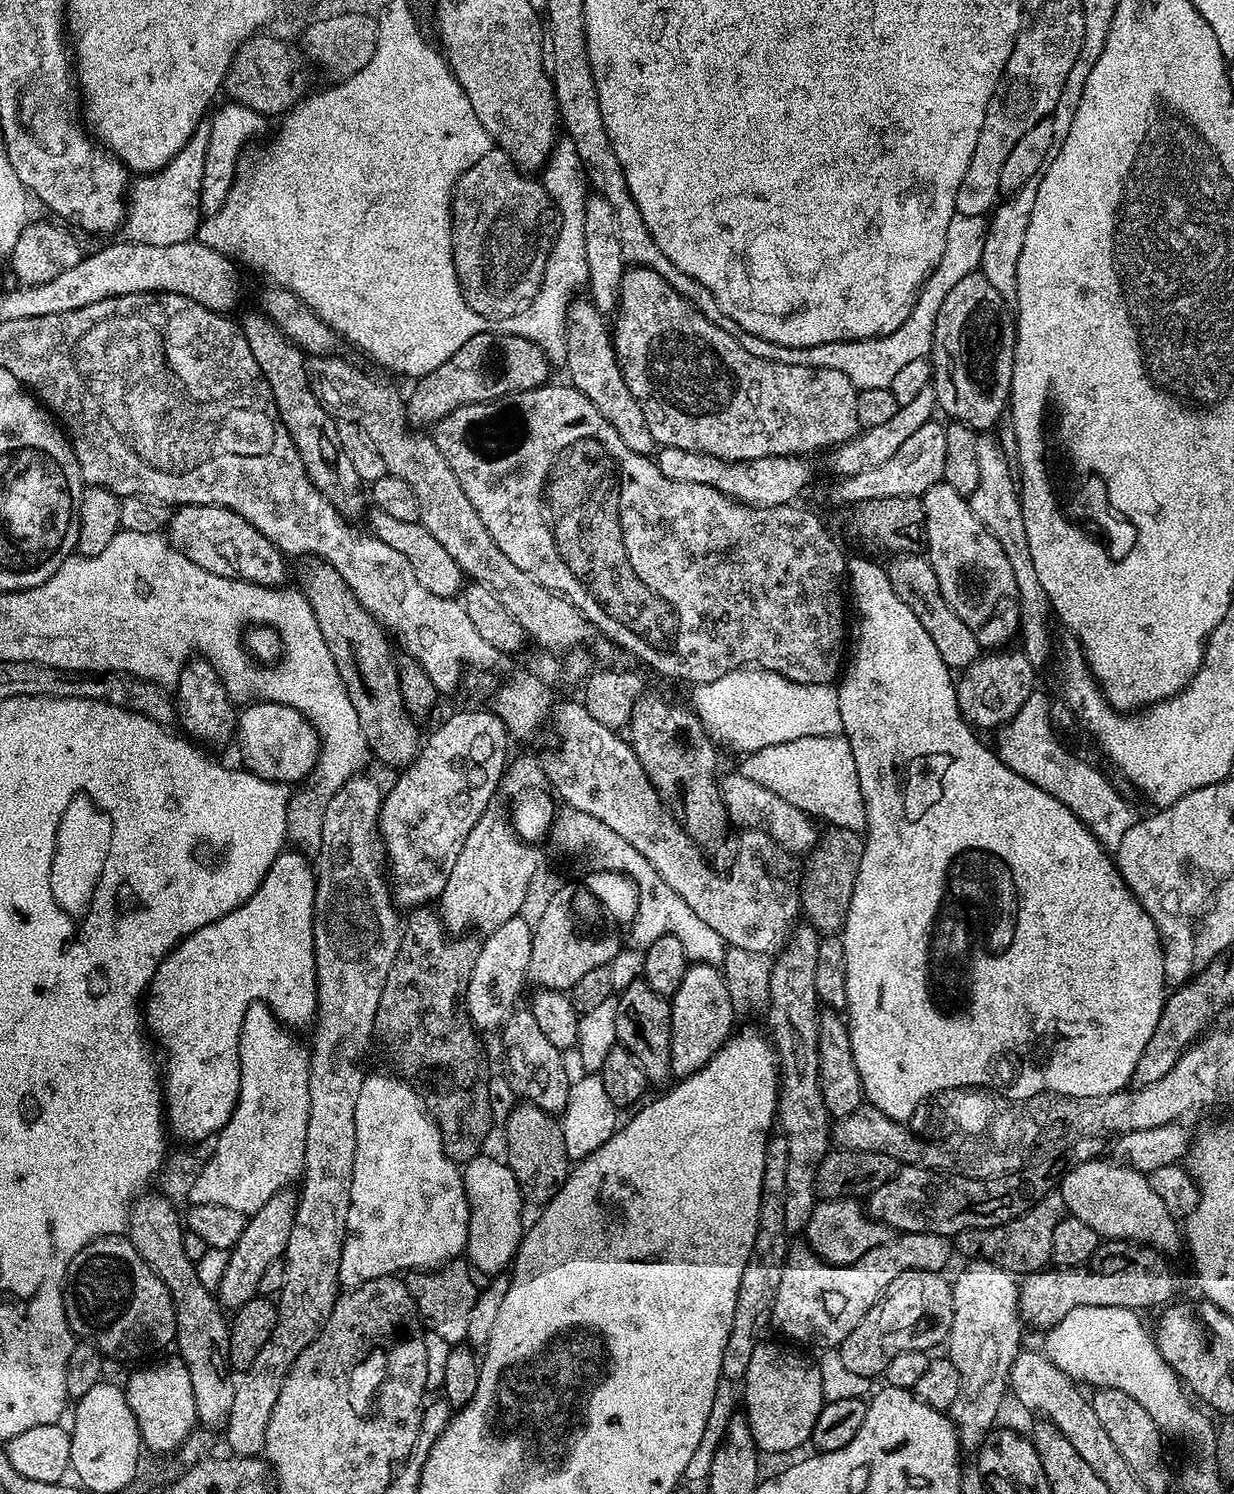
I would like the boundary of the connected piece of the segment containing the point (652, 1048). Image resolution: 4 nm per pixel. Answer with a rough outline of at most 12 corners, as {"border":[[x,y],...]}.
{"border":[[643,978],[618,992],[619,1047],[667,1085],[671,1003]]}

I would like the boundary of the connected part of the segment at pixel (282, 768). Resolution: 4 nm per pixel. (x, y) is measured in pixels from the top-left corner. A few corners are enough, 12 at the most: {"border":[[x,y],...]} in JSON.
{"border":[[269,700],[239,709],[239,763],[273,786],[307,781],[320,736]]}

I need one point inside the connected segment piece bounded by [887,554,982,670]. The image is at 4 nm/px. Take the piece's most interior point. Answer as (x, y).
(911, 575)

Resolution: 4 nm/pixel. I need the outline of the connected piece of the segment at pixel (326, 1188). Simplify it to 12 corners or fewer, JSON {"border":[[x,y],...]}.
{"border":[[382,788],[322,814],[310,1122],[270,1342],[227,1451],[260,1456],[284,1379],[338,1299],[356,1149],[402,916]]}

